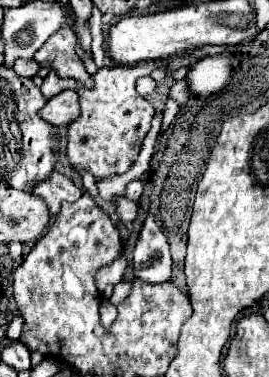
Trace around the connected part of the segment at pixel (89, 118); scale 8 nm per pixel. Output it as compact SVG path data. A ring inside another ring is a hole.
M206 45L191 53L185 52L165 61L149 61L137 67L101 67L93 75L93 81L95 81L93 89L83 87L77 79L61 79L51 71L41 85L41 91L47 99L67 89L79 93L81 115L79 119L75 119L75 123L67 125L67 159L71 167L79 173L89 171L97 179L125 173L127 169L131 169L131 165L135 163L141 151L141 143L149 131L149 123L155 113L153 105L135 91L135 81L141 76L150 75L159 67L171 76L183 66L190 66L205 56L221 54L228 50L229 46L226 45Z

